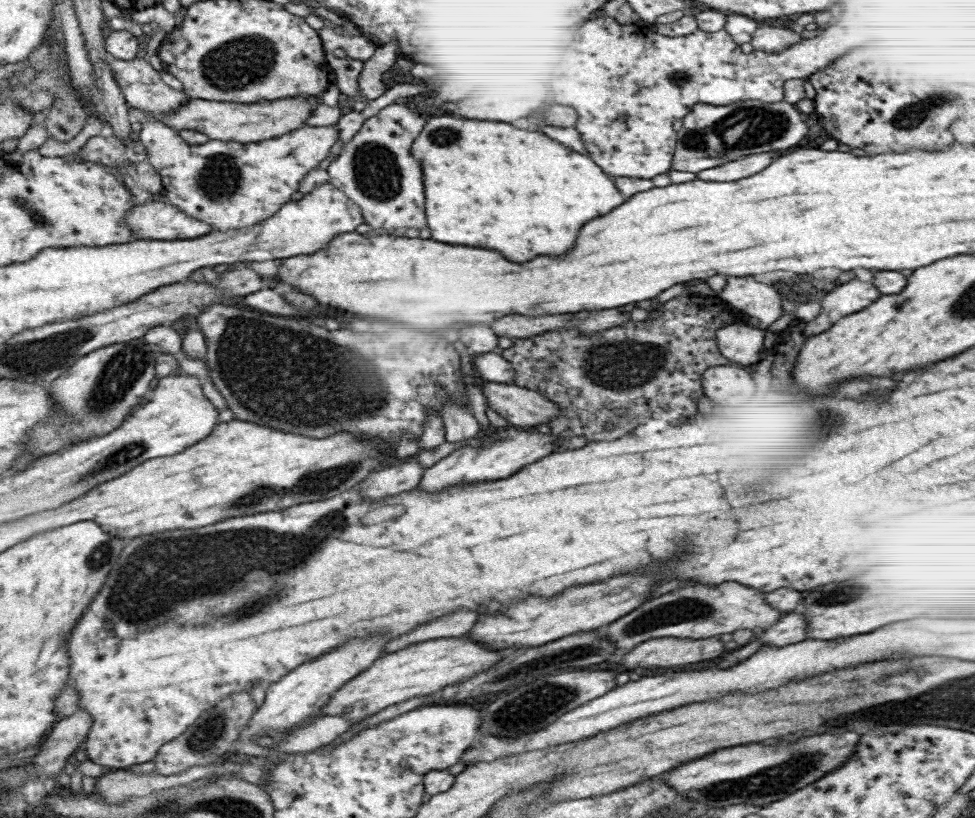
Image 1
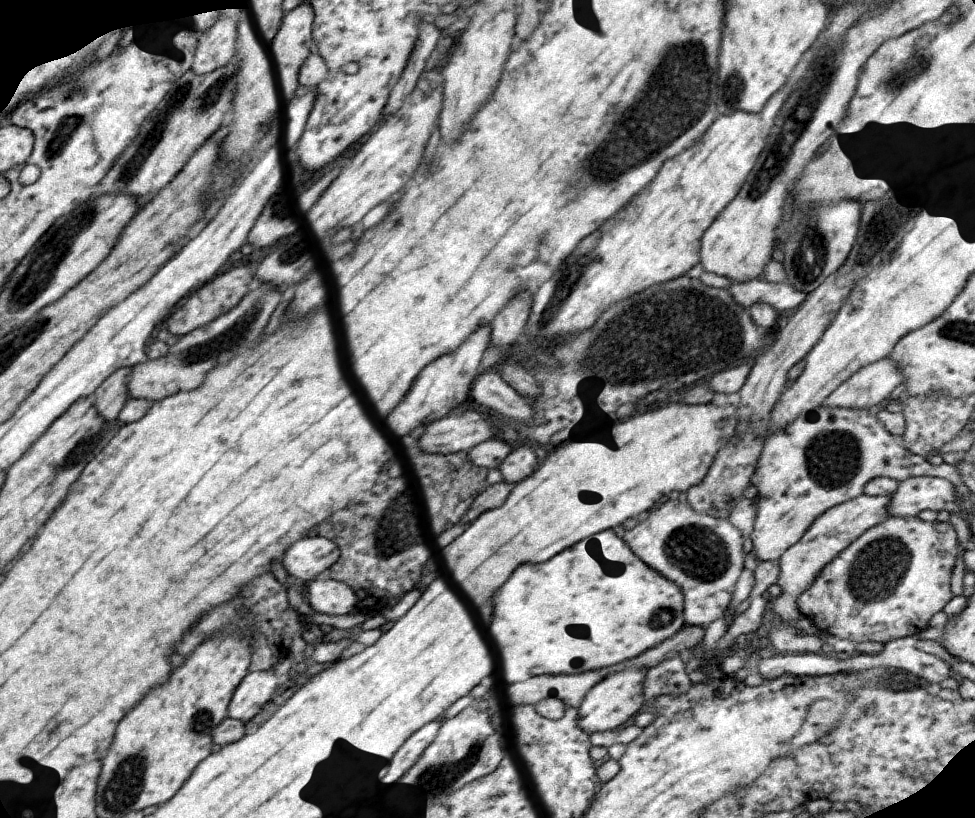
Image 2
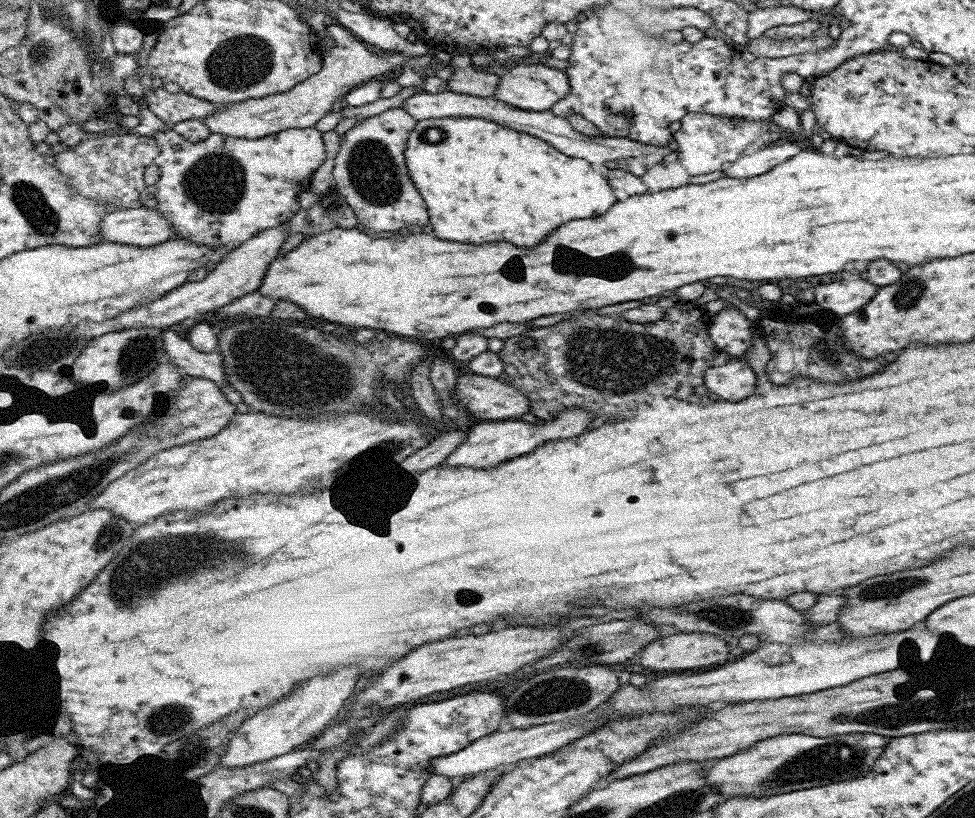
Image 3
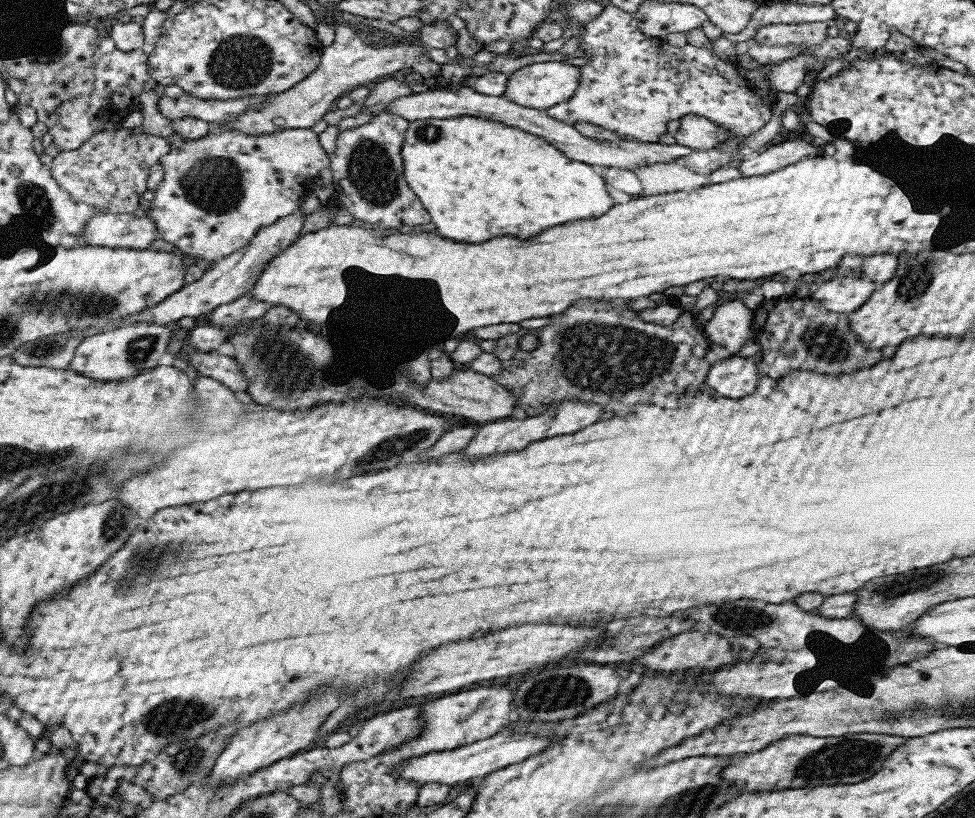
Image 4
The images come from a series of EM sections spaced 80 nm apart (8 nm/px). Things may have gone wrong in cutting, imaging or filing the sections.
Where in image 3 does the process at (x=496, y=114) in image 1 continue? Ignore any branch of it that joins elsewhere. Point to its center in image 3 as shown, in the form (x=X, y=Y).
(x=538, y=87)

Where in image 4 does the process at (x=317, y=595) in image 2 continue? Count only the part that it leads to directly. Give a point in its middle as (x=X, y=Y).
(x=730, y=326)

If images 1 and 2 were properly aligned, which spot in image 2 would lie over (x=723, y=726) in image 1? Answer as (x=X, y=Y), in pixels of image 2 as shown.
(x=129, y=264)

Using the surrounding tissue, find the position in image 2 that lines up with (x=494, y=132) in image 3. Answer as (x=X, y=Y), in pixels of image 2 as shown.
(x=612, y=653)

